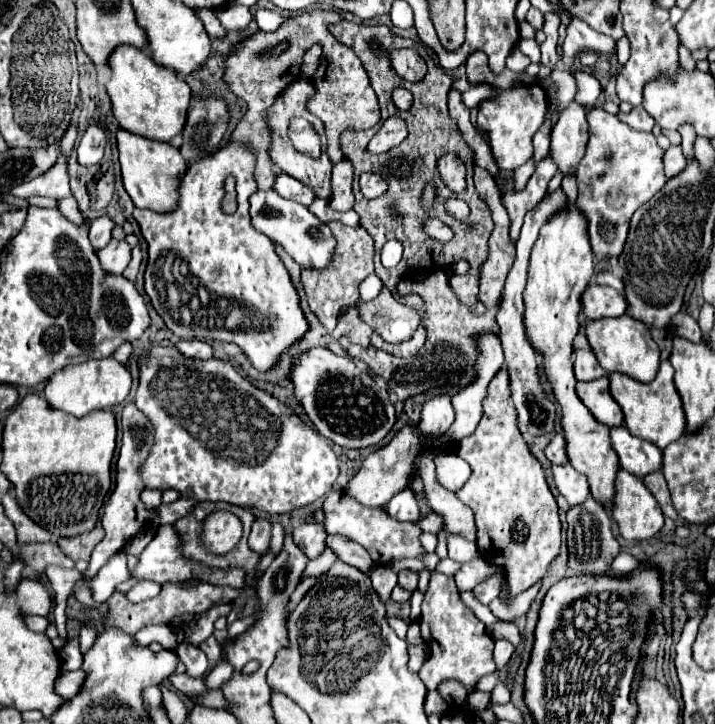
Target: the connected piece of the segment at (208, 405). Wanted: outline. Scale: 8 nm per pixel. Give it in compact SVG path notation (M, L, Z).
M151 347L137 359L139 387L135 405L155 425L155 445L143 465L147 487L177 489L197 501L225 501L267 513L287 513L325 497L339 475L339 465L327 439L303 423L285 403L253 387L229 363L219 359L189 359L175 347Z

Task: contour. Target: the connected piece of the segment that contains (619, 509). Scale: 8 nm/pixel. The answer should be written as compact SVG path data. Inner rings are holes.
M619 469L615 489L615 509L611 517L619 525L621 537L627 541L647 541L655 537L663 529L663 513L643 481Z

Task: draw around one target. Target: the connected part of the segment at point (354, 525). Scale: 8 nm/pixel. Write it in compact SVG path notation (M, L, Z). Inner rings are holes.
M333 491L323 501L323 513L327 513L325 529L329 535L345 535L363 545L375 565L387 565L393 559L421 559L427 551L423 549L419 535L423 533L417 521L413 523L401 523L391 519L383 509L369 509L357 503L353 497L349 497L345 491Z

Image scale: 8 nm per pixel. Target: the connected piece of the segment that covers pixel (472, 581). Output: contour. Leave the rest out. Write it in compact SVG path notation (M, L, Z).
M473 559L461 567L461 571L455 575L455 583L459 591L472 591L475 586L493 575L503 577L503 569L495 569L495 565L489 565L489 561Z

